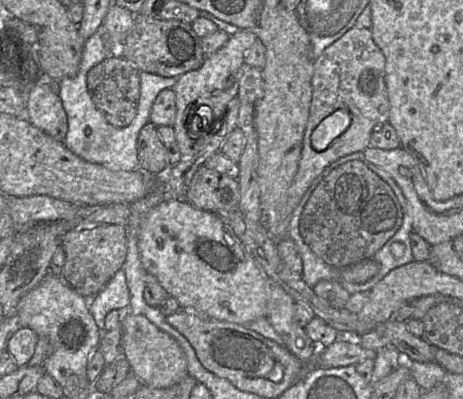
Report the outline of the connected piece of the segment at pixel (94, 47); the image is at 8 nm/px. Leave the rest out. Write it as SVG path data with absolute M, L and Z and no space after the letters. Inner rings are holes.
M102 26L100 31L95 32L88 39L85 40L81 61L78 73L73 78L65 78L58 82L59 84L59 97L62 100L64 110L67 115L68 131L63 141L64 145L71 152L82 158L83 160L96 163L104 166L111 171L135 171L139 170L136 143L139 132L143 126L150 122L150 112L154 100L157 95L165 89L172 89L178 77L162 77L148 72L140 72L140 98L138 103L138 110L134 120L125 128L116 128L110 125L102 113L96 108L92 97L87 88L87 74L89 70L95 65L102 62L108 55L108 50L105 47L105 39L102 34Z

